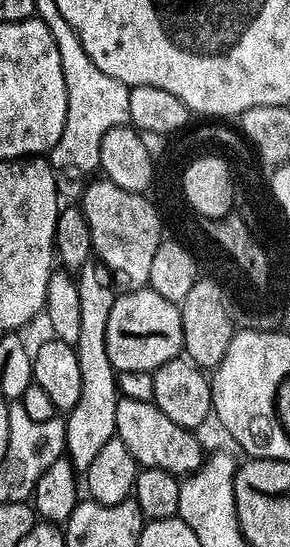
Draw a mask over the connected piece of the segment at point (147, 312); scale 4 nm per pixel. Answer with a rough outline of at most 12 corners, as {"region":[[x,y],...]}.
{"region":[[151,287],[117,296],[108,354],[152,373],[183,351],[177,302]]}

